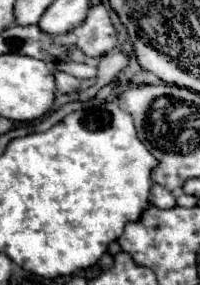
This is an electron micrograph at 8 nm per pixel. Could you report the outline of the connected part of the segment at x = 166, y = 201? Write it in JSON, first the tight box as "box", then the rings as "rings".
{"box":[150,185,176,209],"rings":[[[154,185],[152,187],[152,191],[150,191],[150,203],[154,207],[160,207],[160,209],[172,209],[172,207],[176,207],[174,195],[168,189],[164,189],[162,185]]]}

